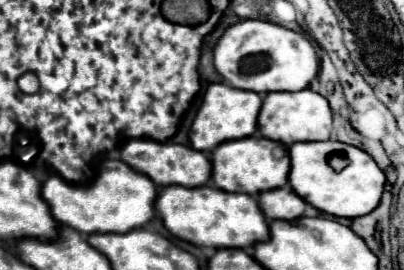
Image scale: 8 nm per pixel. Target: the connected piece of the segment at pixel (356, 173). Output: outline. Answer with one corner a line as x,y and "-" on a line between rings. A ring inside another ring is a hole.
314,141
314,143
294,143
290,147
290,185
292,189
310,205
322,213
334,217
362,217
374,211
380,203
386,175
376,165
376,161
358,147
340,141
-
332,155
346,155
348,165
342,171
334,171
330,165

